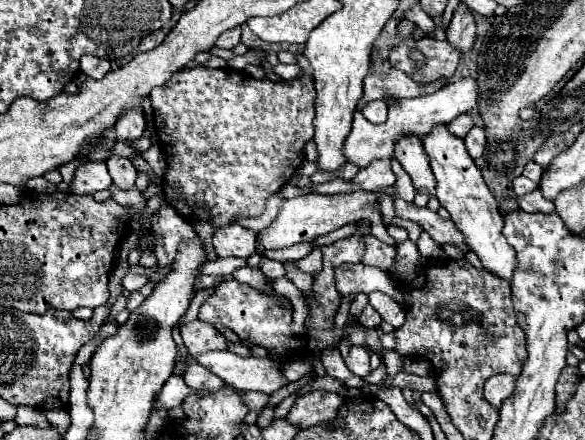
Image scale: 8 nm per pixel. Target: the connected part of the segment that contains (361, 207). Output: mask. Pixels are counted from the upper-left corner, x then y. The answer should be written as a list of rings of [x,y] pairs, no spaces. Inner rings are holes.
[[[395,185],[379,189],[379,191],[351,191],[351,193],[339,193],[339,195],[319,195],[319,193],[311,193],[311,195],[303,195],[303,197],[295,197],[295,199],[285,199],[283,209],[279,211],[277,219],[263,231],[259,231],[259,243],[265,249],[283,249],[283,247],[291,247],[295,243],[303,243],[309,239],[315,239],[319,235],[325,235],[329,231],[335,231],[347,223],[359,221],[359,219],[369,219],[373,225],[373,235],[379,241],[385,242],[396,247],[397,243],[389,237],[383,221],[379,219],[379,197],[381,195],[389,195],[395,197]]]

